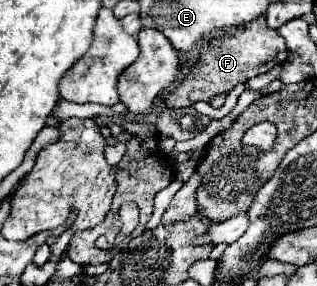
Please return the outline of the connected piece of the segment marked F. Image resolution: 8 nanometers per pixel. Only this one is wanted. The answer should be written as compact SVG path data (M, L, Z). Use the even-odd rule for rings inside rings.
M264 16L256 18L254 22L246 24L244 30L236 32L234 36L222 36L212 40L202 40L198 48L198 64L196 68L184 78L182 84L176 84L176 88L166 96L168 108L184 108L192 106L196 100L208 102L210 96L228 92L236 84L246 82L248 78L254 78L258 74L270 72L274 66L284 64L288 58L288 48L284 38L266 26Z

